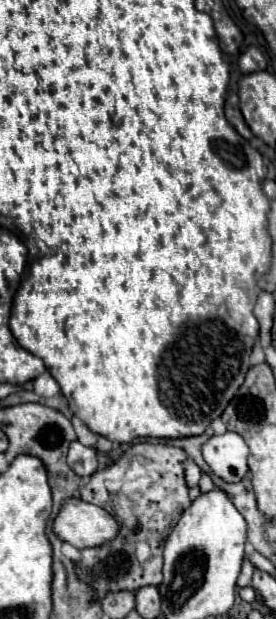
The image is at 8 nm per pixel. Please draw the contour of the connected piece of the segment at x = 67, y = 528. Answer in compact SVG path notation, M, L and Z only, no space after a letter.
M69 498L53 522L53 532L77 548L95 548L115 538L119 524L107 510L81 498Z

